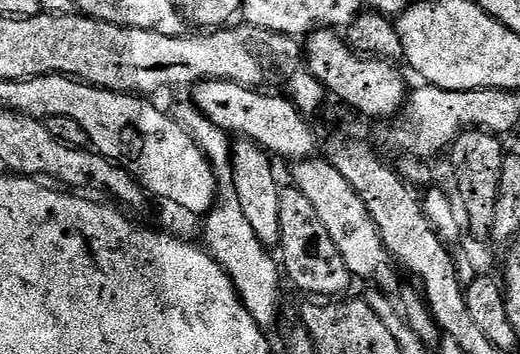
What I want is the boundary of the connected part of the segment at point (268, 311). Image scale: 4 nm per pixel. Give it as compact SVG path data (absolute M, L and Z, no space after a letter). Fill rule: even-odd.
M191 103L178 106L174 111L174 118L195 139L216 173L218 204L203 218L203 248L228 273L241 304L253 320L261 327L269 327L268 325L275 323L276 312L280 309L280 281L276 278L278 265L274 257L272 262L272 257L268 254L271 252L254 235L250 223L246 223L246 215L242 215L242 206L238 204L238 195L232 186L232 145L229 134L214 127L214 123L210 123Z

